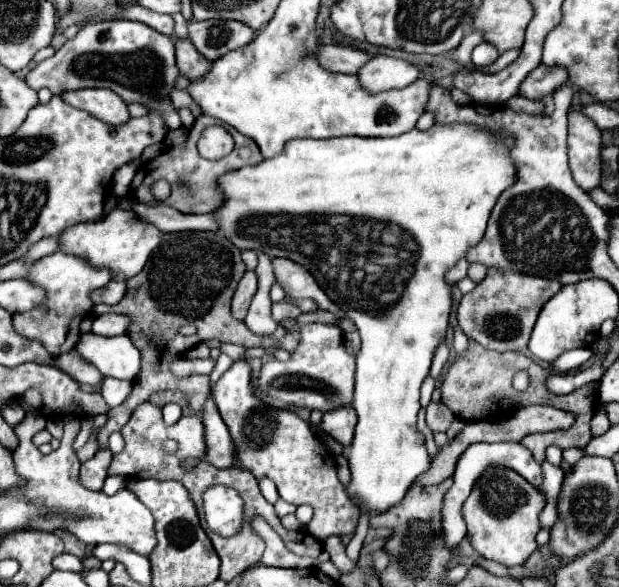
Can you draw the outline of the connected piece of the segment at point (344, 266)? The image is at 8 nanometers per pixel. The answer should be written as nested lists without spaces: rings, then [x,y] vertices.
[[[434,125],[428,131],[412,129],[408,133],[402,133],[398,137],[336,137],[336,139],[292,139],[288,145],[284,145],[284,153],[278,153],[272,159],[264,159],[260,165],[250,165],[244,169],[228,171],[222,177],[218,177],[218,189],[222,193],[222,203],[214,211],[216,221],[220,221],[220,233],[228,237],[238,249],[252,249],[256,253],[266,253],[270,257],[286,257],[290,261],[296,261],[308,269],[314,265],[314,277],[322,291],[340,307],[344,313],[356,323],[362,347],[356,355],[356,391],[354,391],[354,403],[358,415],[356,433],[352,439],[352,445],[348,449],[348,465],[350,465],[350,483],[346,487],[346,493],[356,499],[356,507],[364,509],[366,513],[386,513],[388,509],[396,507],[402,497],[406,495],[412,481],[428,471],[430,457],[424,445],[422,433],[416,429],[416,417],[420,411],[420,385],[424,377],[428,375],[432,353],[436,345],[444,339],[446,327],[448,327],[448,315],[452,305],[452,287],[444,281],[444,271],[452,267],[460,257],[466,255],[466,249],[480,241],[480,237],[486,231],[486,221],[490,217],[490,211],[498,199],[498,195],[510,187],[516,181],[512,161],[508,157],[508,145],[496,143],[494,137],[488,131],[482,131],[472,125]]]

